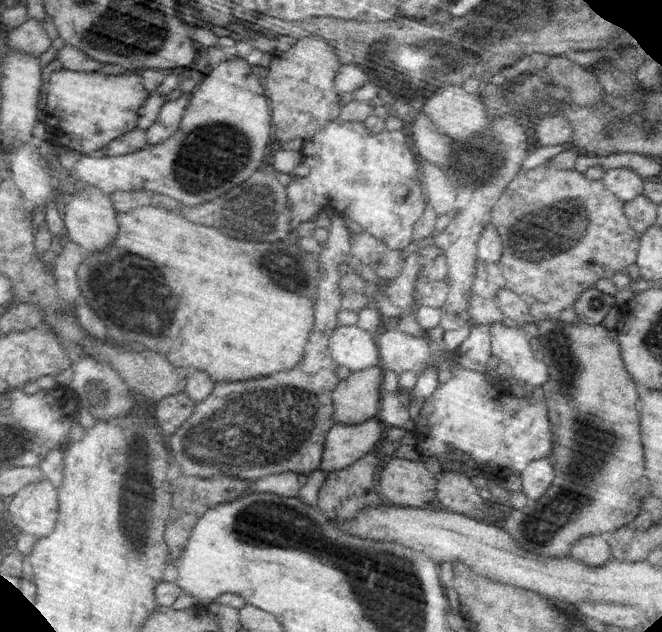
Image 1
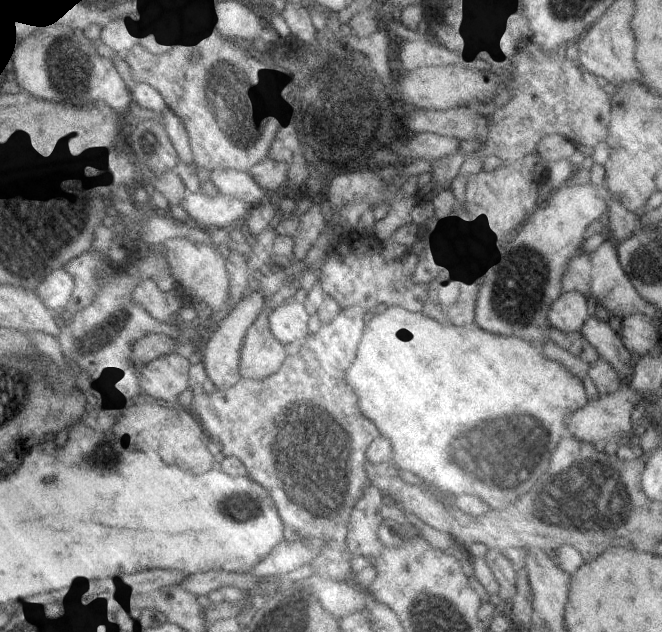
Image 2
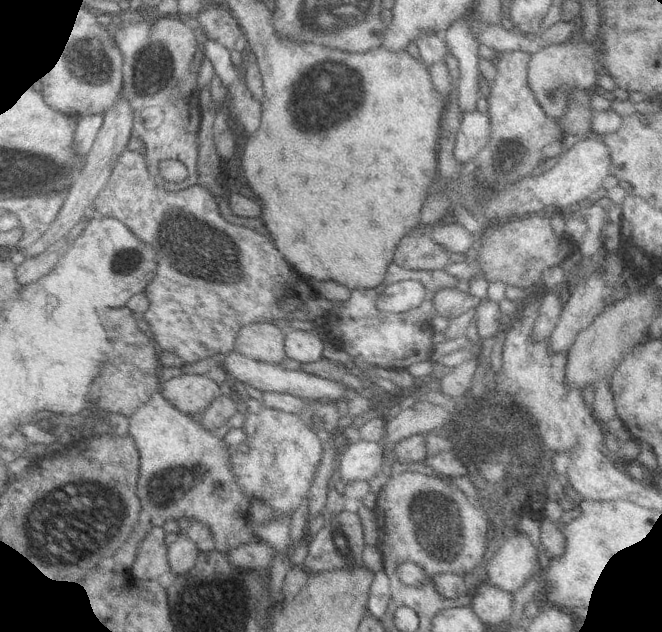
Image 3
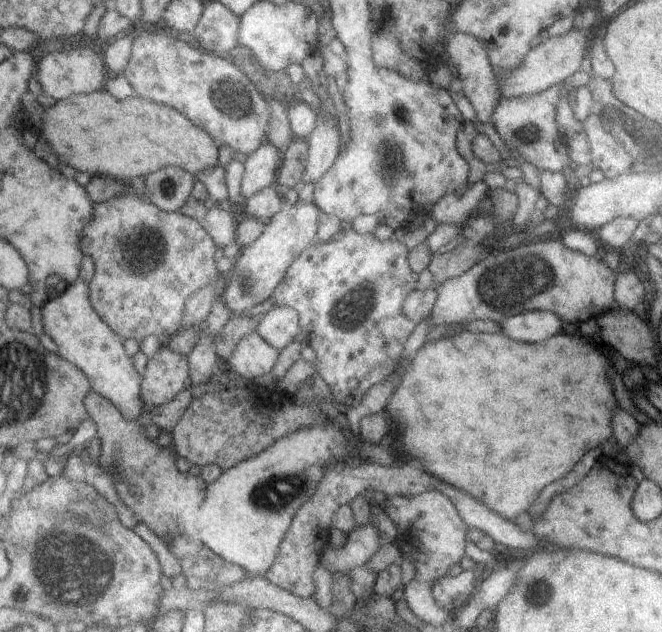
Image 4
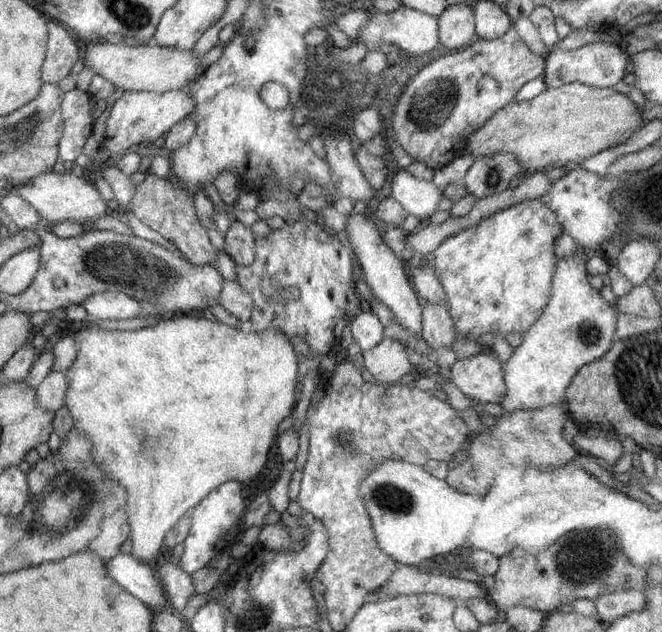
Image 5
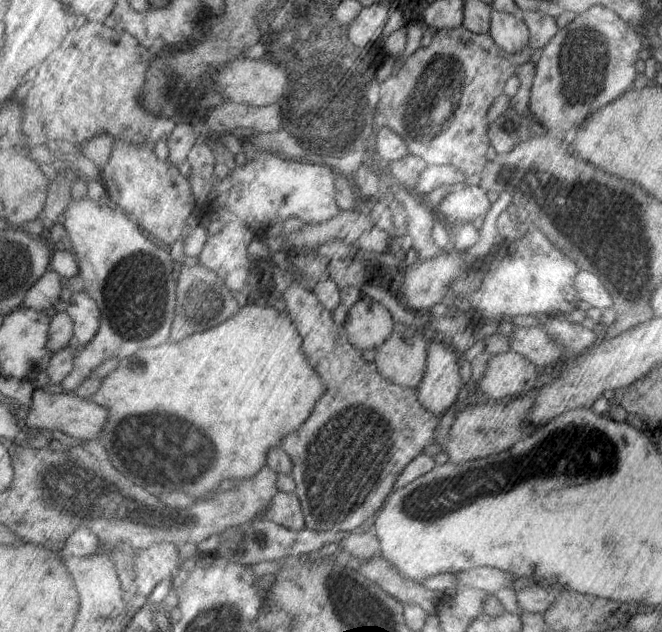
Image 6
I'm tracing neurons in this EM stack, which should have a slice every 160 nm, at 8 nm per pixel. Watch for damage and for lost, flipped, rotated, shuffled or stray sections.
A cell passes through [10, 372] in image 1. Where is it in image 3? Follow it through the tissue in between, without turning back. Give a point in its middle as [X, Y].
[217, 23]

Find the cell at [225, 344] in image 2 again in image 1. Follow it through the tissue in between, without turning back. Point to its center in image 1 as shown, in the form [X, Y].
[346, 446]

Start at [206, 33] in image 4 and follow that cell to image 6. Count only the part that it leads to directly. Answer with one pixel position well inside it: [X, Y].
[477, 17]

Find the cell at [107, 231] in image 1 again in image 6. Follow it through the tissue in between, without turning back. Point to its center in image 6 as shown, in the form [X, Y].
[65, 412]

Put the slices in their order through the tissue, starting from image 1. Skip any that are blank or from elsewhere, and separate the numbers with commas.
1, 6, 2, 3, 5, 4

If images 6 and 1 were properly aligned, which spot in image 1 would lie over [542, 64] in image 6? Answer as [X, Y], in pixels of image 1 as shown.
[656, 296]

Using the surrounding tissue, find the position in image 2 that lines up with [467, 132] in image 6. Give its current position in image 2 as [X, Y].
[198, 135]

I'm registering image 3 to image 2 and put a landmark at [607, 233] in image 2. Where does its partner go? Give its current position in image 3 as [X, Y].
[566, 139]

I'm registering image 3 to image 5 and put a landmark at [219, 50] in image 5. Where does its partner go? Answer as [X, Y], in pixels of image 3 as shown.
[588, 383]

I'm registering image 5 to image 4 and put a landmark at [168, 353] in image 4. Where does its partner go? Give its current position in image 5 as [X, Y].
[479, 355]

